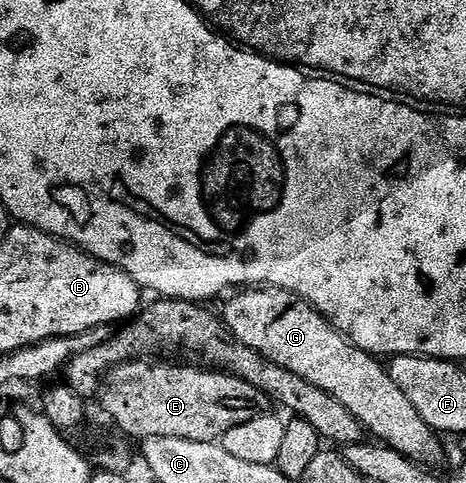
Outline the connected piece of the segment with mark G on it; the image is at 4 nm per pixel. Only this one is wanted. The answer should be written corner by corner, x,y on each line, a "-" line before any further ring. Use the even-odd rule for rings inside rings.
245,287
229,299
223,320
239,343
259,351
268,361
295,371
295,375
307,379
307,383
315,383
315,387
339,399
339,403
359,419
362,430
369,432
370,429
380,444
399,451
419,465
440,466
437,464
441,461
442,438
425,422
423,415
415,411
411,399
399,391
388,368
374,354
363,351
342,335
309,302
291,291
272,287

